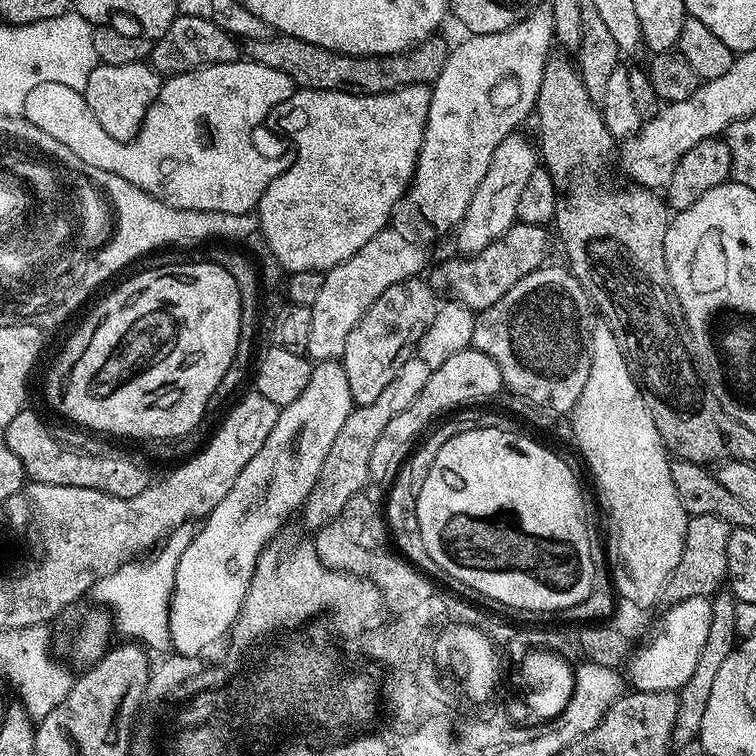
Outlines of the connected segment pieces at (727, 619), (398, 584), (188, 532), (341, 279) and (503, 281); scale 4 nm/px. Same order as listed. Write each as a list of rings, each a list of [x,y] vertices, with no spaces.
[[[721,590],[711,597],[712,609],[710,610],[710,629],[706,634],[705,645],[698,656],[698,663],[690,681],[683,684],[678,690],[679,698],[678,715],[675,719],[672,741],[677,746],[693,743],[700,734],[702,717],[706,712],[706,703],[709,702],[711,687],[714,686],[715,675],[721,670],[723,662],[729,657],[738,643],[735,622],[735,606],[737,599],[731,591]]]
[[[333,520],[321,526],[315,531],[312,541],[316,553],[328,568],[350,571],[378,585],[387,607],[392,606],[400,610],[408,608],[410,610],[407,611],[412,612],[418,610],[436,594],[436,589],[432,586],[433,581],[425,573],[401,557],[386,553],[386,550],[361,547],[348,535],[340,520]]]
[[[192,522],[178,526],[174,532],[168,533],[163,543],[155,549],[157,552],[153,560],[148,560],[145,564],[129,560],[94,584],[90,593],[91,599],[94,598],[95,603],[110,609],[115,627],[117,624],[128,635],[125,637],[144,640],[150,621],[167,621],[168,610],[165,605],[171,599],[176,564],[182,558],[186,546],[190,546],[190,542],[196,537],[197,531],[197,525]]]
[[[383,228],[374,234],[374,238],[370,238],[370,242],[366,242],[366,246],[362,246],[362,250],[358,250],[358,254],[324,273],[322,290],[311,306],[312,325],[306,353],[309,360],[340,360],[344,355],[346,338],[350,338],[350,330],[358,326],[362,314],[374,306],[376,299],[385,290],[390,290],[390,286],[419,277],[425,271],[423,250],[402,233],[395,232],[394,228]]]
[[[512,225],[502,239],[496,239],[486,249],[471,253],[469,256],[456,256],[454,260],[444,260],[426,279],[433,292],[441,297],[454,300],[468,307],[473,312],[481,312],[498,302],[507,290],[540,268],[550,248],[549,229],[545,225]]]

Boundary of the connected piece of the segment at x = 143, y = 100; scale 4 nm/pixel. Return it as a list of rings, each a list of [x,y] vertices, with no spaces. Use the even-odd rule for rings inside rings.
[[[148,62],[126,66],[97,63],[90,78],[86,78],[86,86],[82,95],[84,101],[90,106],[94,118],[98,118],[98,126],[102,126],[102,130],[106,130],[110,138],[135,140],[148,113],[148,107],[155,102],[160,92],[161,83],[161,73]]]

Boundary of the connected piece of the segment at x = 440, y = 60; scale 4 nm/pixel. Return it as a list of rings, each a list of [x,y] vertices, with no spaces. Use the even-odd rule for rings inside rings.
[[[274,34],[270,38],[246,40],[242,52],[255,64],[270,66],[270,70],[282,70],[300,90],[314,92],[349,92],[355,96],[377,96],[415,84],[436,83],[448,61],[450,44],[433,34],[421,44],[401,52],[398,56],[347,56],[329,48],[306,42],[302,38]]]

